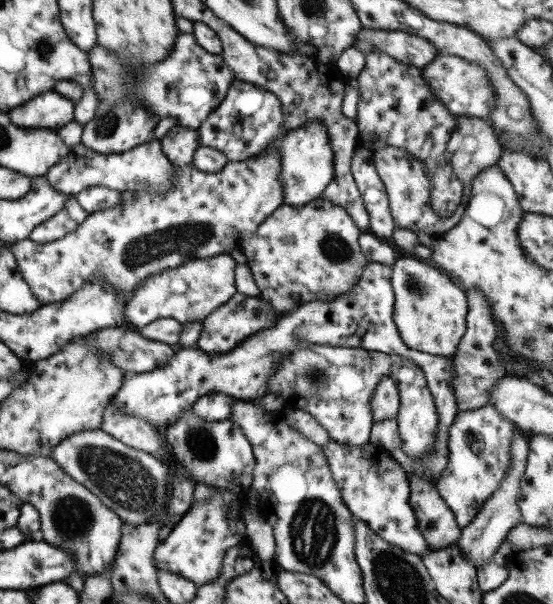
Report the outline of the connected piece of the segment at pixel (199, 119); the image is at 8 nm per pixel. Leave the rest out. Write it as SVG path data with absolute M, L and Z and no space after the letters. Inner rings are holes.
M179 31L173 45L173 51L169 51L169 57L159 61L160 63L143 67L135 74L122 62L123 59L96 45L88 51L93 88L99 96L99 101L105 100L109 104L119 100L137 100L147 110L151 110L159 120L163 118L177 118L181 125L197 130L205 119L217 109L217 106L225 99L231 83L236 76L226 66L221 54L213 55L203 49L191 33Z

